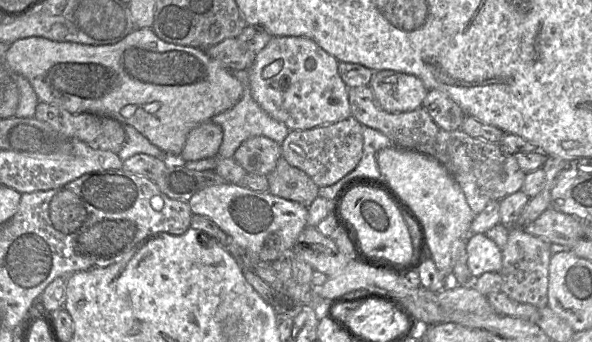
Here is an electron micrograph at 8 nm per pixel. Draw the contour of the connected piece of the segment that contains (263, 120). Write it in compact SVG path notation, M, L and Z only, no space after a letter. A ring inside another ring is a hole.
M242 69L231 71L242 83L243 94L232 108L214 115L211 119L213 123L220 126L223 133L222 142L218 148L218 158L232 158L235 150L244 140L255 136L270 138L281 145L288 136L290 130L284 123L279 122L268 115L253 99L249 86L248 70Z

